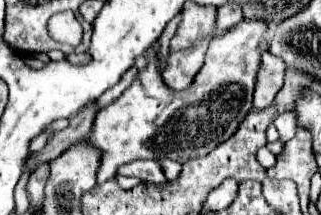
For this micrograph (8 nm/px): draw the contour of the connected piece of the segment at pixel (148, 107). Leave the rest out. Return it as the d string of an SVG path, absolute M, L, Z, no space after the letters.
M242 21L242 23L238 23L238 27L234 27L234 31L230 29L230 33L226 33L224 39L220 37L220 39L212 41L202 71L196 73L196 79L184 91L172 91L164 83L162 73L160 73L160 59L158 59L160 43L156 41L146 51L146 61L148 61L146 69L138 73L134 83L116 101L106 105L104 111L100 111L96 115L94 129L92 129L92 135L88 141L92 145L100 147L104 153L102 165L98 168L97 183L106 183L108 179L112 179L116 175L116 169L128 161L168 157L178 163L184 163L190 159L190 147L192 147L192 159L204 157L214 147L218 147L228 137L232 137L236 133L236 127L240 127L240 121L244 121L244 115L248 115L248 111L252 109L252 93L254 93L256 73L258 73L258 65L260 65L258 45L260 45L260 39L266 29L268 29L268 25L264 25L262 21Z

